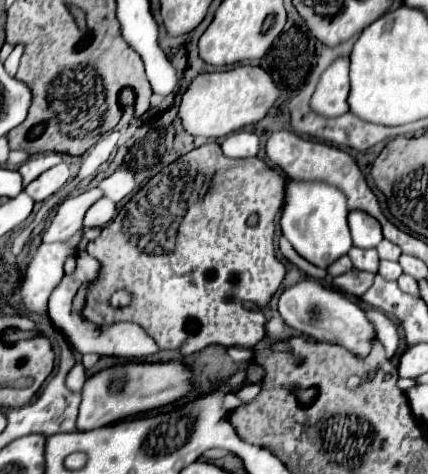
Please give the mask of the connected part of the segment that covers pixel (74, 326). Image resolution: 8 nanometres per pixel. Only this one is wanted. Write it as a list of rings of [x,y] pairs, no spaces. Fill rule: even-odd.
[[[78,249],[74,273],[62,277],[62,281],[58,283],[58,287],[54,287],[54,293],[50,295],[50,301],[48,301],[48,315],[54,323],[54,327],[58,331],[62,331],[66,335],[66,339],[80,353],[100,353],[102,357],[108,355],[108,357],[124,357],[124,359],[144,359],[146,355],[158,353],[160,347],[140,325],[122,321],[122,323],[98,327],[82,315],[84,303],[86,303],[86,293],[98,277],[100,277],[100,261],[94,259],[92,255],[88,255],[86,249]]]

